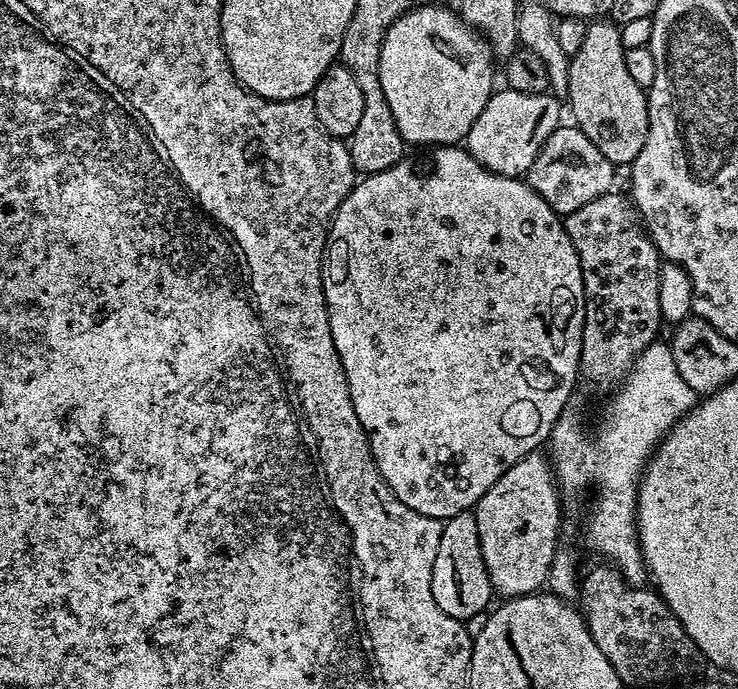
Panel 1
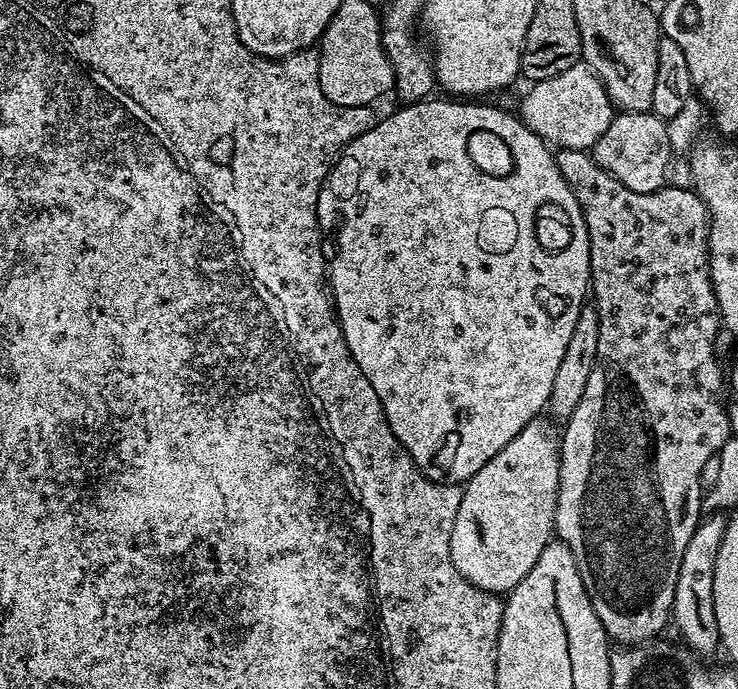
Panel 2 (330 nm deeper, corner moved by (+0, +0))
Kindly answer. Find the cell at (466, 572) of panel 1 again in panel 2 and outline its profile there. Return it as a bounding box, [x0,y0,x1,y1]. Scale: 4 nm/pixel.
[450,420,560,594]

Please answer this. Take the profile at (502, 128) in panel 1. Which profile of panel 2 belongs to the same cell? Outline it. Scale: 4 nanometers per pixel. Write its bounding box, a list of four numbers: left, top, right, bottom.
[518,62,614,150]

